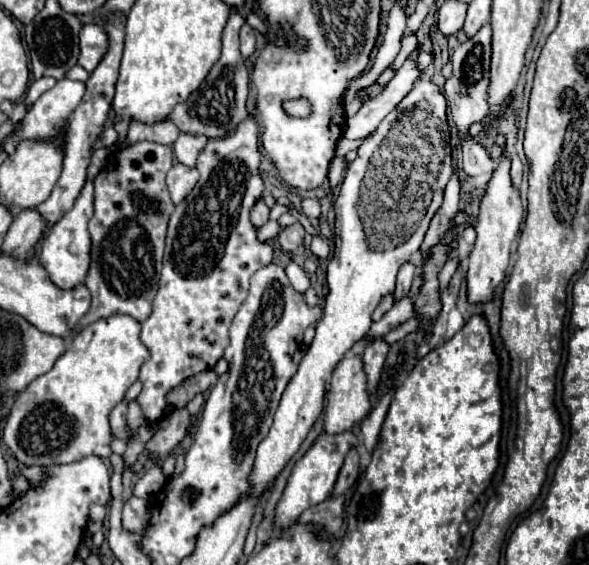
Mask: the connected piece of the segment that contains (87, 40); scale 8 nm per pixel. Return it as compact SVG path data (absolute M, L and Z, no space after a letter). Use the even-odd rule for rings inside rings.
M85 23L83 31L79 33L79 49L81 49L81 53L79 53L77 65L81 65L83 69L87 69L91 73L107 51L105 31L97 23Z

